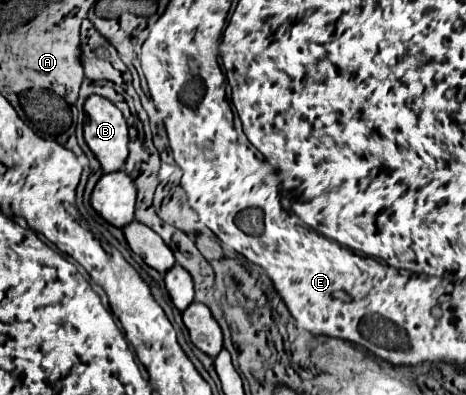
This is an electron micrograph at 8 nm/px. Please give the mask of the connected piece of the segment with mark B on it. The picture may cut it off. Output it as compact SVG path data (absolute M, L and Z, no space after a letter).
M91 95L85 101L85 143L99 159L103 173L119 171L127 159L127 121L105 97Z

